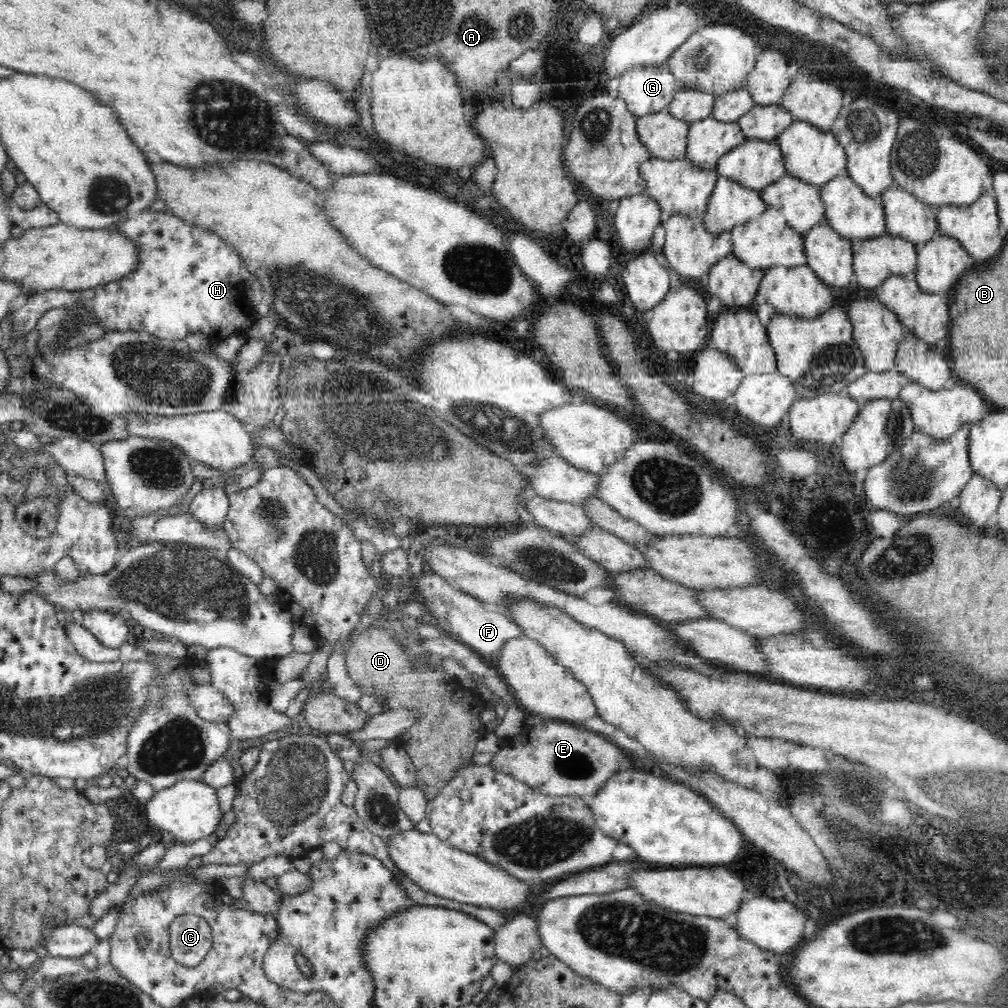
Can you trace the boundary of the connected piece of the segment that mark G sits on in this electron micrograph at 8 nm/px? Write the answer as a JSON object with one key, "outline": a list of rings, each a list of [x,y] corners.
{"outline":[[[667,62],[632,65],[620,76],[619,96],[637,118],[667,109],[676,94],[676,77]]]}

